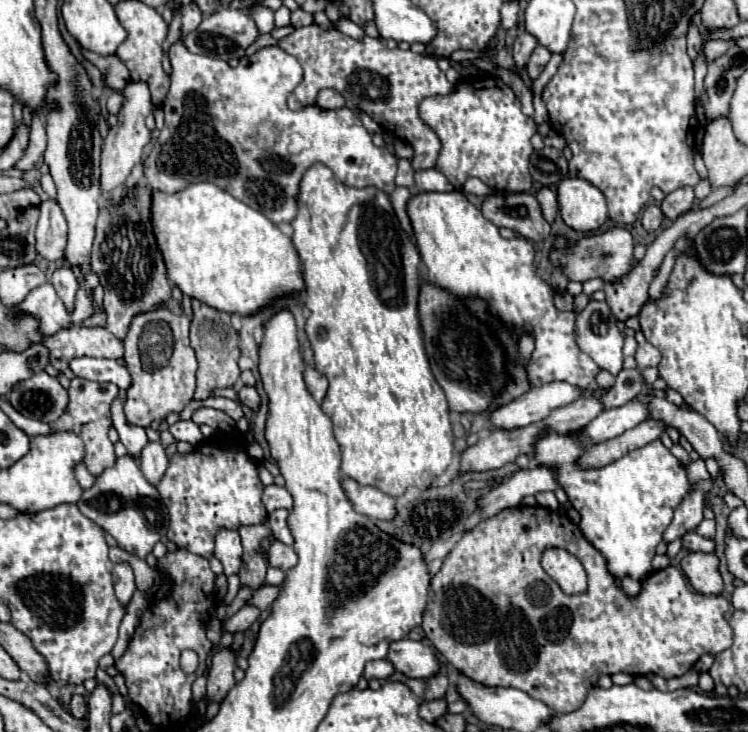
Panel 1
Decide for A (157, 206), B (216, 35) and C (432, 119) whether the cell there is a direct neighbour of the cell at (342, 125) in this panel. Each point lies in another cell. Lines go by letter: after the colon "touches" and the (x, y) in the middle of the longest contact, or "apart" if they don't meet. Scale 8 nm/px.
A: touches (223, 190)
B: touches (202, 54)
C: apart

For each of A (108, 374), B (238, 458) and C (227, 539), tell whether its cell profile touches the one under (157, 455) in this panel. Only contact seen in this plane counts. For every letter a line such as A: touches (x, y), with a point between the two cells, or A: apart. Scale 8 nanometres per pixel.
A: apart
B: touches (164, 472)
C: apart

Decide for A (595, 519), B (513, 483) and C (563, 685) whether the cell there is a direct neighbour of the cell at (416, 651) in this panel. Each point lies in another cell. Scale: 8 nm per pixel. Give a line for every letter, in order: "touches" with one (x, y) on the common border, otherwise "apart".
A: apart
B: apart
C: touches (435, 648)

